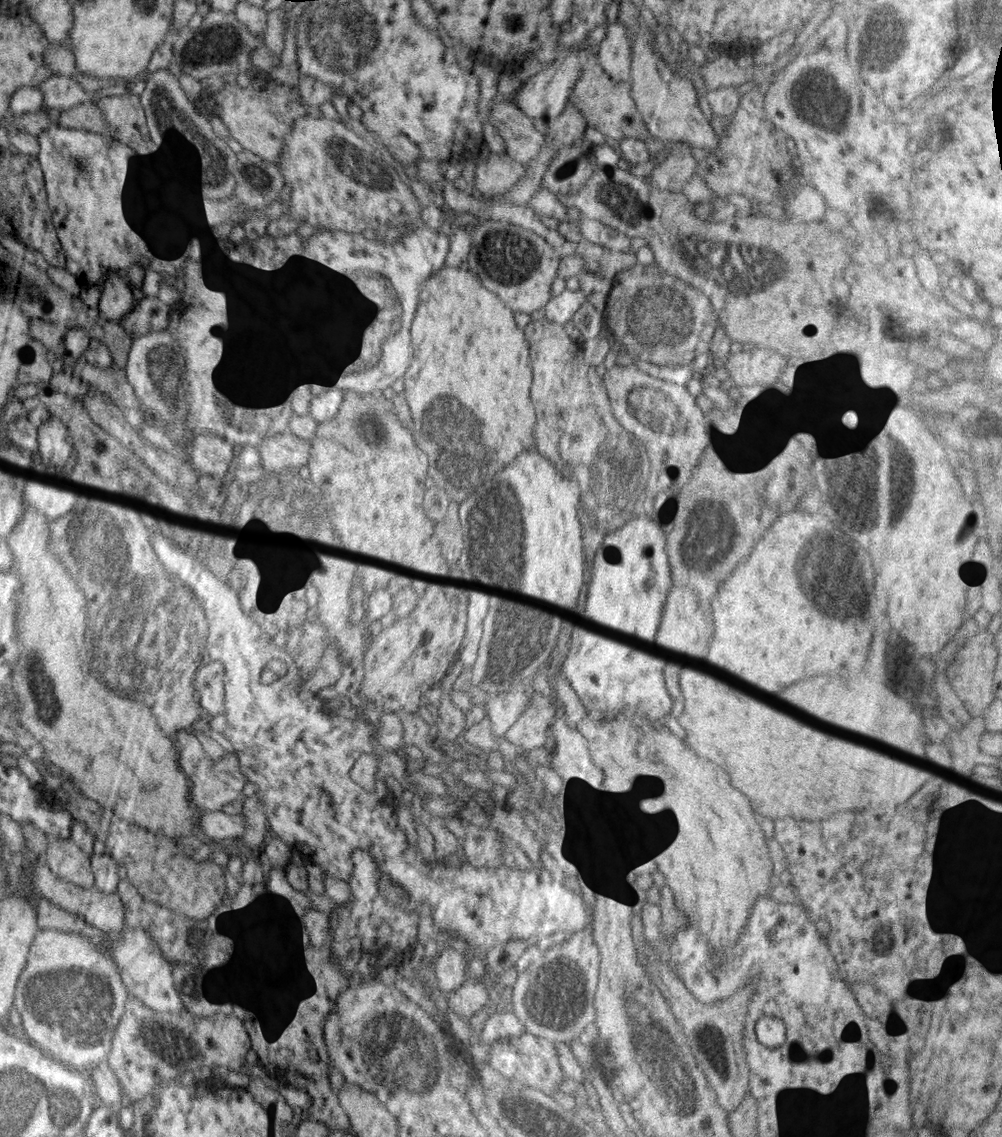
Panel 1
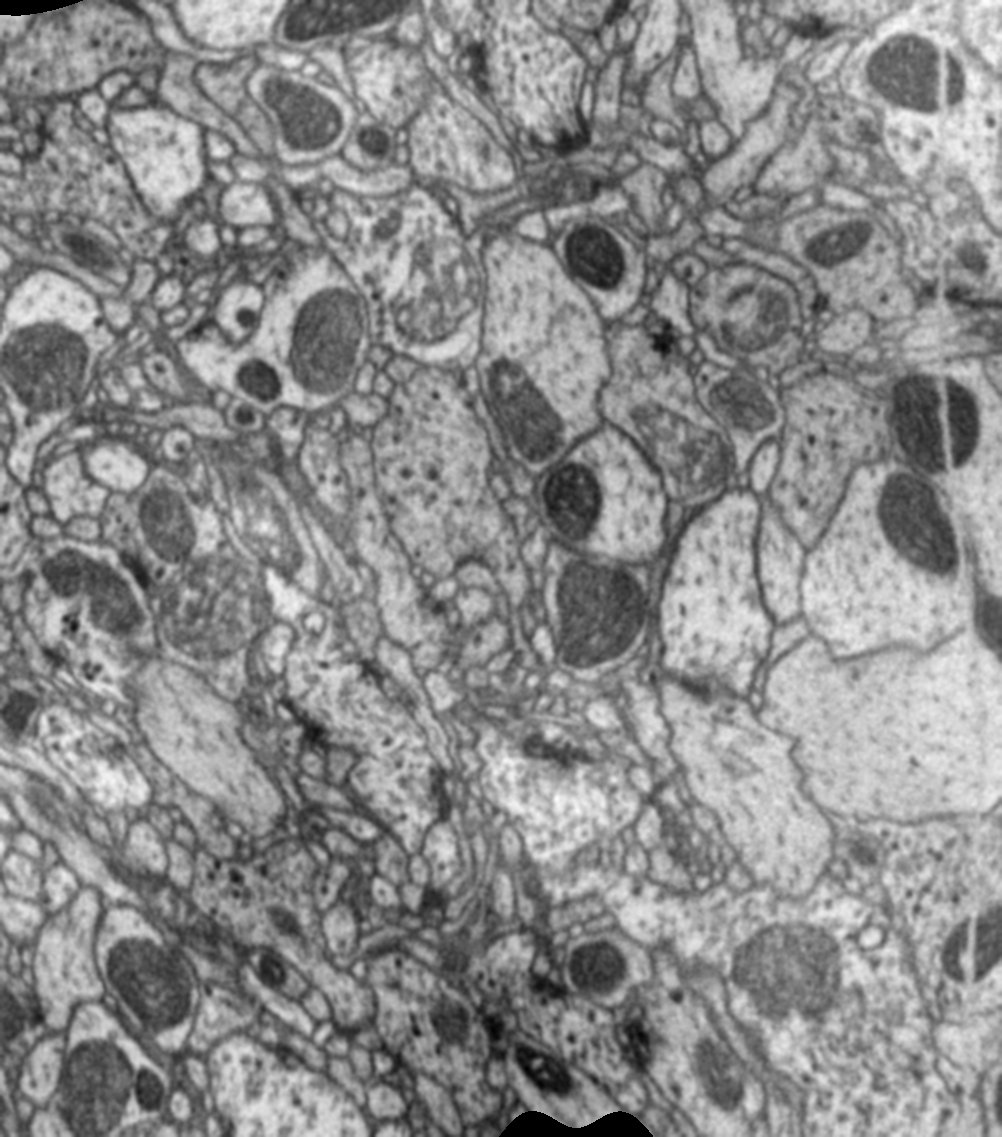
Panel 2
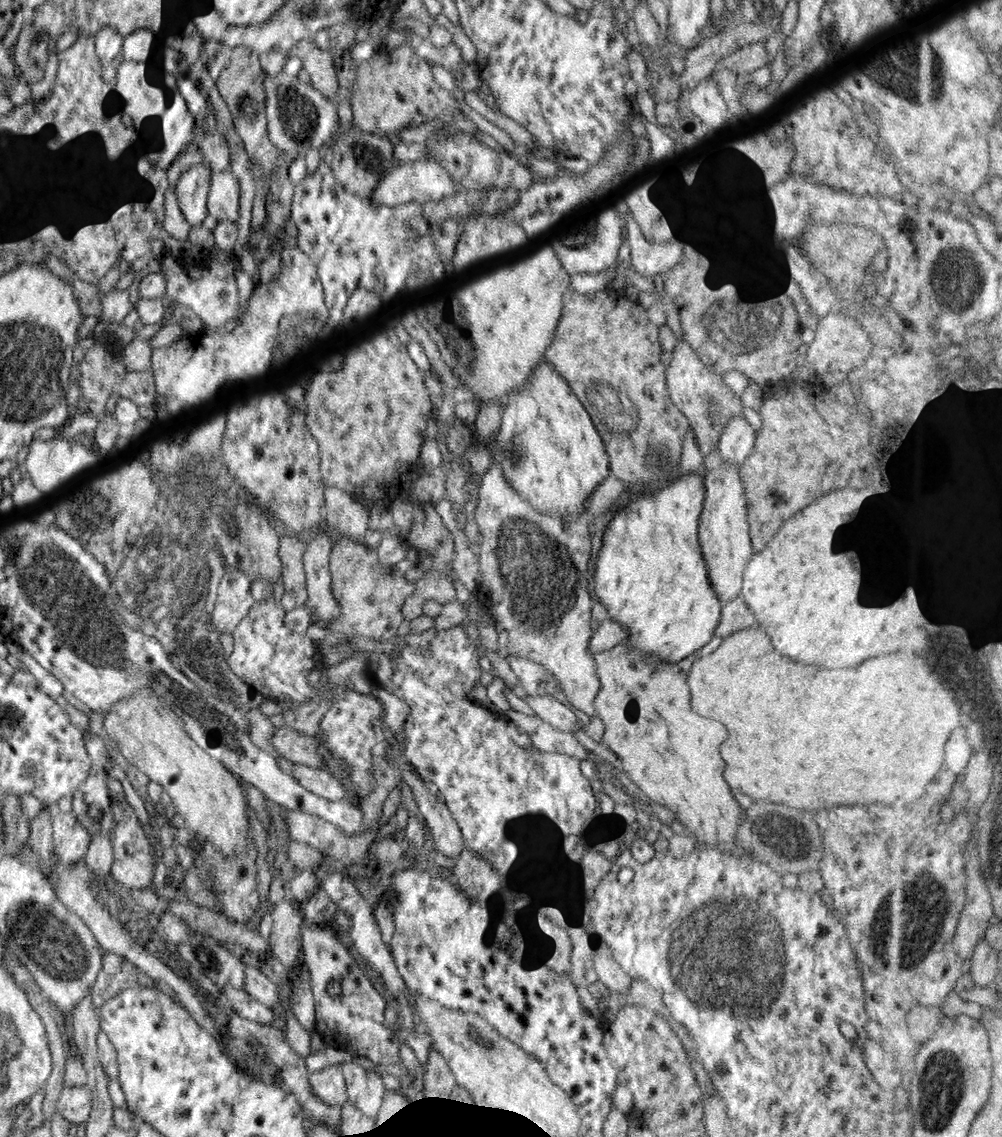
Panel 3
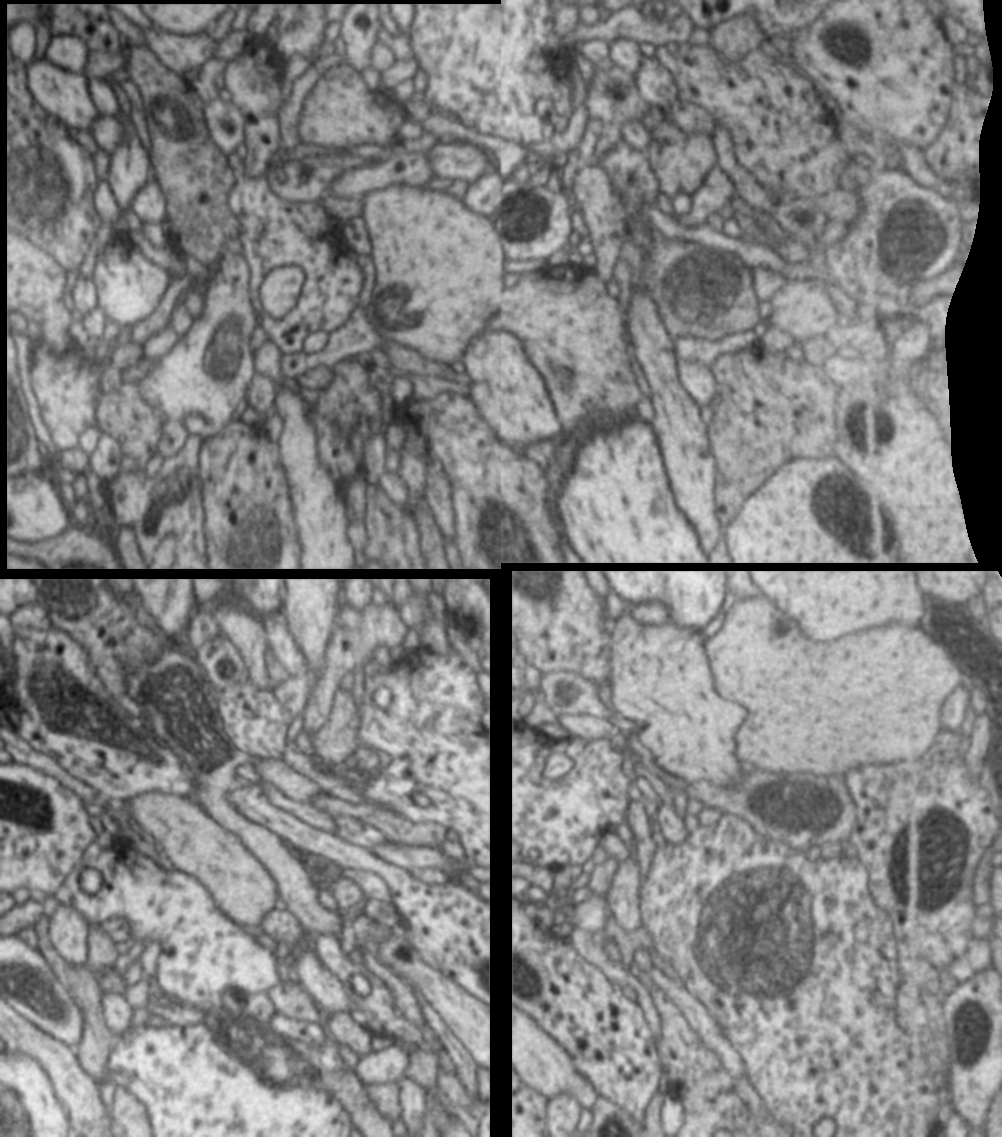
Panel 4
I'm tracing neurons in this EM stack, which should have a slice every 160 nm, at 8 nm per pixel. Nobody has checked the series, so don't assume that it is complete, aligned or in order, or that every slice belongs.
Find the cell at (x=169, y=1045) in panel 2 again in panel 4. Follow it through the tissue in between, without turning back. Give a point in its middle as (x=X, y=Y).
(x=19, y=972)

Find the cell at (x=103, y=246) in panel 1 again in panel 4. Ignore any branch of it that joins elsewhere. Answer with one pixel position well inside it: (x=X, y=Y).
(x=65, y=94)

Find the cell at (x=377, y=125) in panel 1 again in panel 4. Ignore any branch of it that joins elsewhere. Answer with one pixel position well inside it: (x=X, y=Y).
(x=496, y=48)

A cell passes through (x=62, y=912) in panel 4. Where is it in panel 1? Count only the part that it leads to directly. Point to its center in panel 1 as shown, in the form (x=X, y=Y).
(x=66, y=861)

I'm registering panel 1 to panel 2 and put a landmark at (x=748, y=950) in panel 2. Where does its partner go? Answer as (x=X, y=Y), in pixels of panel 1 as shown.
(x=696, y=954)

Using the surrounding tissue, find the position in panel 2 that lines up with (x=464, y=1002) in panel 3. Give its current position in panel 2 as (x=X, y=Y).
(x=513, y=1018)

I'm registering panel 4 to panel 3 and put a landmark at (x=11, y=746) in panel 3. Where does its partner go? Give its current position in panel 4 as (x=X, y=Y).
(x=7, y=827)

